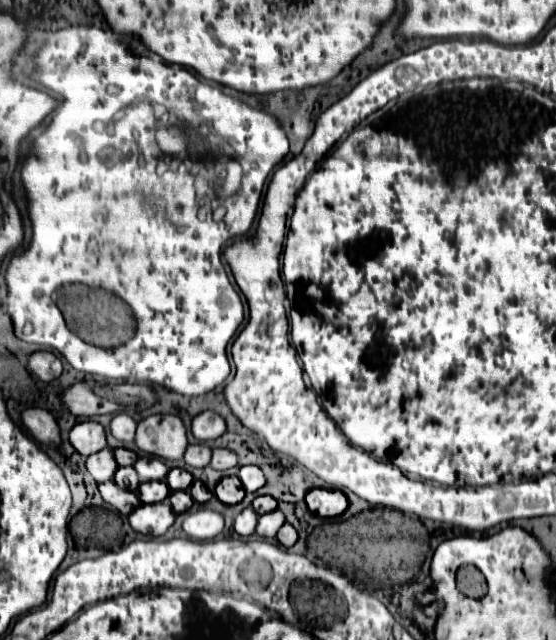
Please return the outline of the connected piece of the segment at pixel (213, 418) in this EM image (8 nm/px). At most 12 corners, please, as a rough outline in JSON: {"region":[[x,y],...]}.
{"region":[[215,412],[193,418],[191,432],[199,442],[225,434],[225,420]]}

